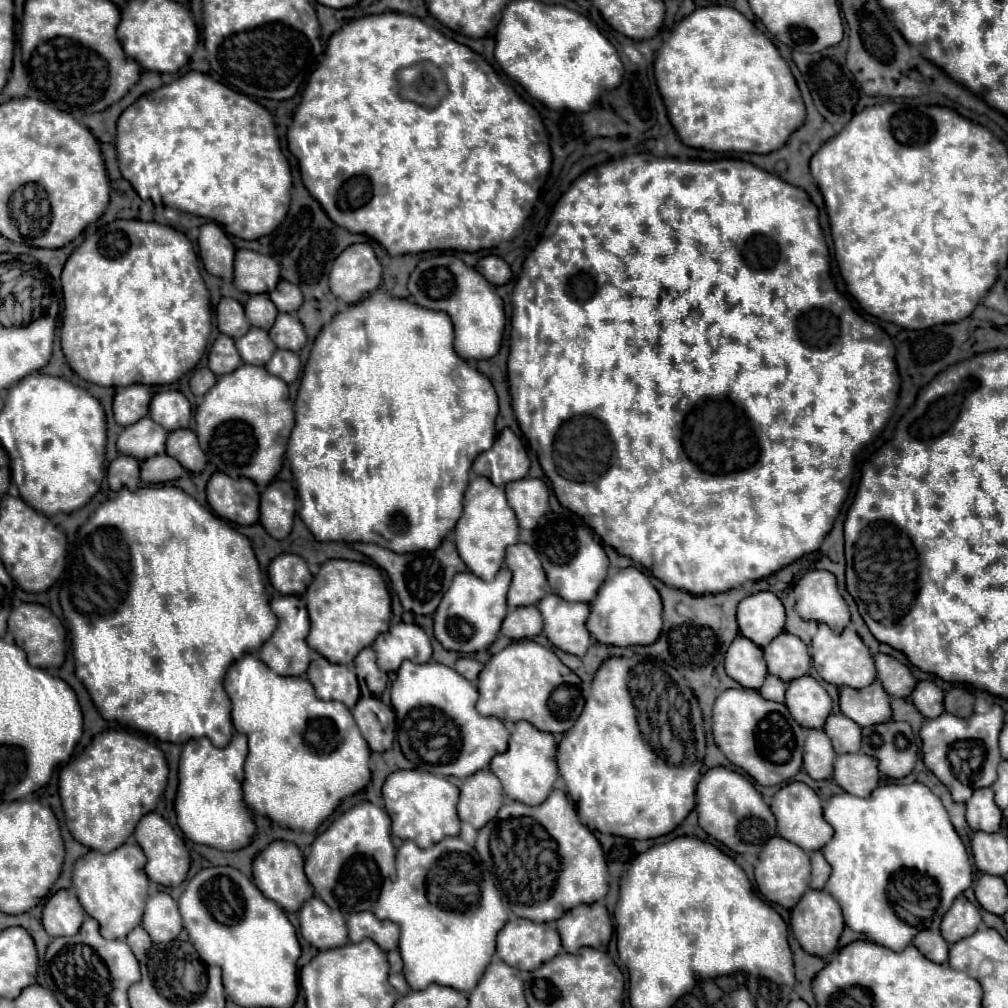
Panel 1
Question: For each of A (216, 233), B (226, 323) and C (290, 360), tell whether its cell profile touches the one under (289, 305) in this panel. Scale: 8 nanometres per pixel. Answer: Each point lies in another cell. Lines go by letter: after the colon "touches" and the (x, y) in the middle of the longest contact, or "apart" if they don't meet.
A: apart
B: apart
C: apart

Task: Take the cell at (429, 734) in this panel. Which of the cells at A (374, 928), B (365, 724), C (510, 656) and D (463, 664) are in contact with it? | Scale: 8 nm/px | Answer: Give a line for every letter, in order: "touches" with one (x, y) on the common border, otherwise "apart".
A: apart
B: touches (395, 721)
C: touches (483, 714)
D: touches (463, 676)

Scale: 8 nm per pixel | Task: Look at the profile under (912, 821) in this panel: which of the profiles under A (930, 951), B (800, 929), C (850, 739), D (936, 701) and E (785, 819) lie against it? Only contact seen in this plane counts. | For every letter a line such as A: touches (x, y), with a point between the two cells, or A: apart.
A: touches (914, 936)
B: touches (838, 904)
C: apart
D: apart
E: touches (828, 824)

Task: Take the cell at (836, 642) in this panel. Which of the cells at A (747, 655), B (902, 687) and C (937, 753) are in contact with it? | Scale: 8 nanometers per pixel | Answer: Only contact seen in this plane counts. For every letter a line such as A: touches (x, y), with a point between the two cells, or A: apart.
A: apart
B: touches (874, 666)
C: apart

